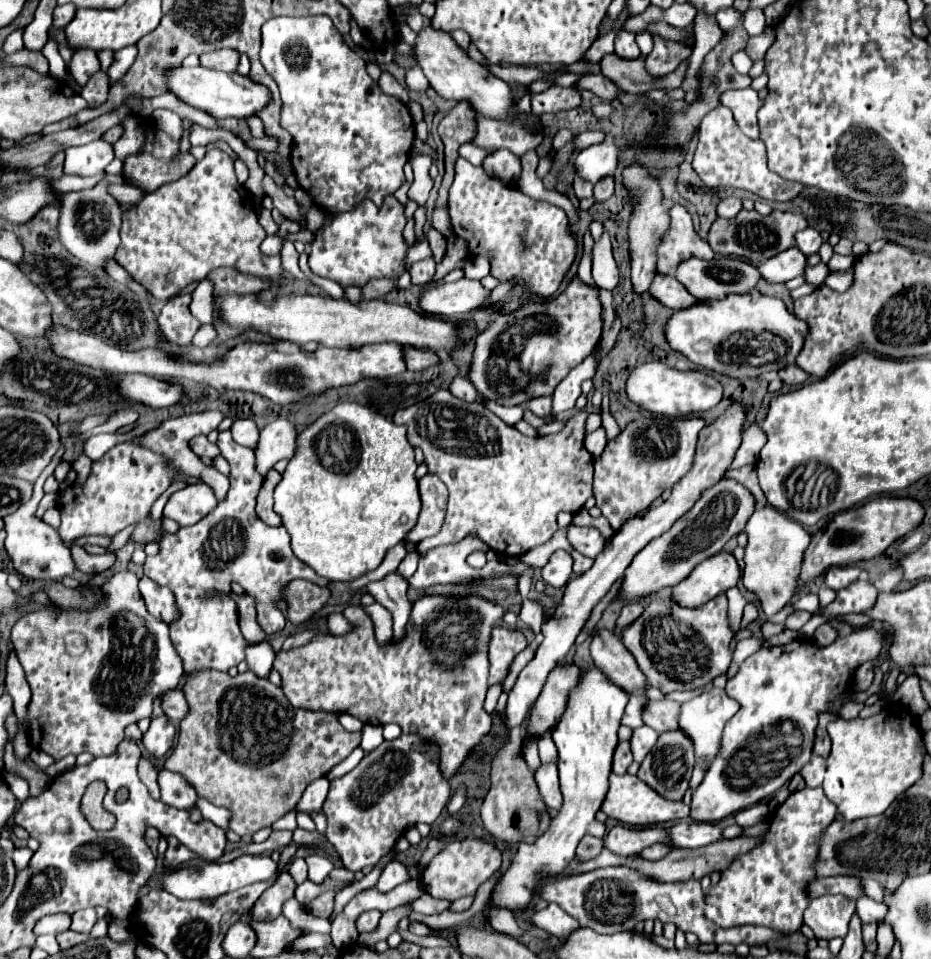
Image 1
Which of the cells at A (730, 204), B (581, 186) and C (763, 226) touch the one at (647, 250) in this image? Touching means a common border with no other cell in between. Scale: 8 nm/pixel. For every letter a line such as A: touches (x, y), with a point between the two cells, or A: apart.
A: apart
B: apart
C: apart

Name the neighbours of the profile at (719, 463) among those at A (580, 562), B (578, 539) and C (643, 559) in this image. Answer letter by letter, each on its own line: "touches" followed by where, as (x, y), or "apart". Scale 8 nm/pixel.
A: touches (586, 570)
B: touches (602, 550)
C: touches (672, 524)

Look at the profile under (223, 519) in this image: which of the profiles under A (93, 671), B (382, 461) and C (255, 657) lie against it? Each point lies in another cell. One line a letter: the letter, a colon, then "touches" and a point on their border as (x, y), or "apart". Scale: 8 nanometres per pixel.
A: touches (176, 650)
B: touches (299, 558)
C: touches (244, 651)

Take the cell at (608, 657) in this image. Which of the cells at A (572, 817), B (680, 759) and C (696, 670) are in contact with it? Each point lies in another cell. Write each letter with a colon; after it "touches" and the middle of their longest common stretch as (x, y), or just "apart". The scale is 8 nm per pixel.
A: touches (611, 679)
B: apart
C: touches (634, 659)

